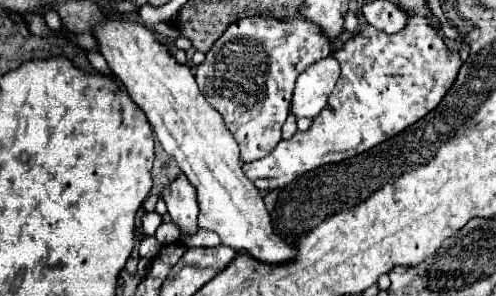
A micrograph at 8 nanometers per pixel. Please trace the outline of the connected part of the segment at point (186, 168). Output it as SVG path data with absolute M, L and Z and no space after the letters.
M115 17L95 29L99 53L107 59L115 77L125 85L129 97L147 115L159 143L177 161L183 175L197 189L199 227L221 237L223 245L235 251L245 249L263 263L291 261L295 249L283 243L271 229L271 217L261 193L245 177L239 159L239 145L227 131L223 117L199 93L189 67L179 65L153 31Z

